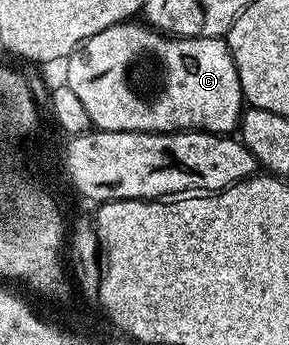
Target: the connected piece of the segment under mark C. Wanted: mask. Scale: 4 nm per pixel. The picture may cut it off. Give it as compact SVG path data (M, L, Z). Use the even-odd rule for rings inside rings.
M142 21L114 23L73 51L64 66L65 86L80 97L91 124L100 131L210 131L229 135L242 122L240 77L222 37L180 39L155 31Z

